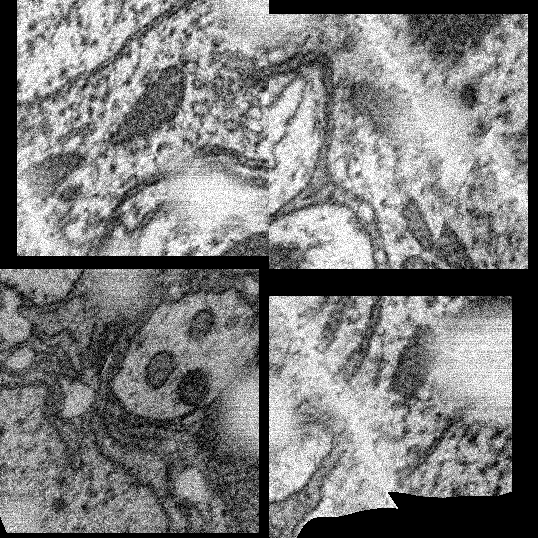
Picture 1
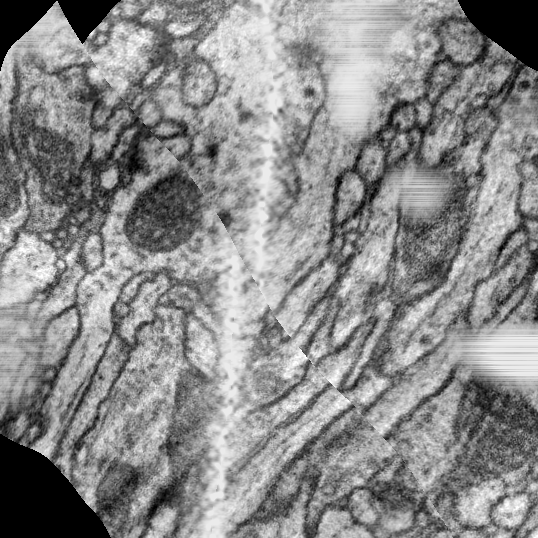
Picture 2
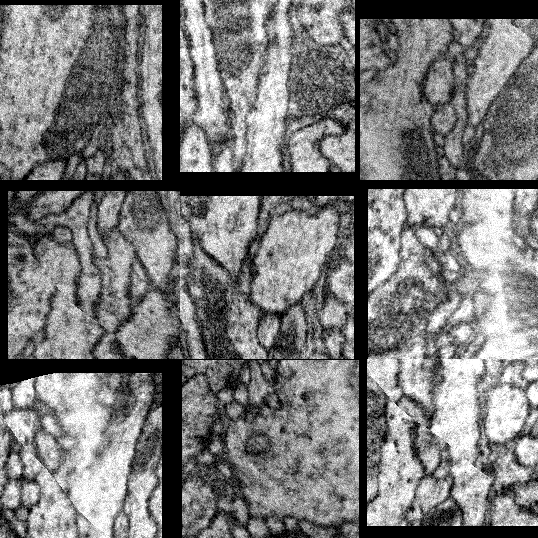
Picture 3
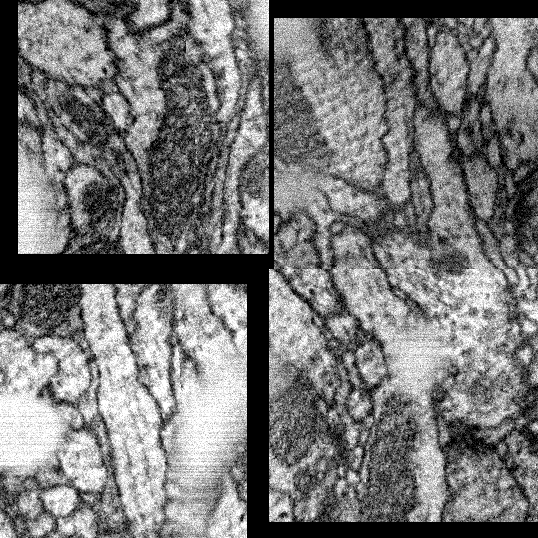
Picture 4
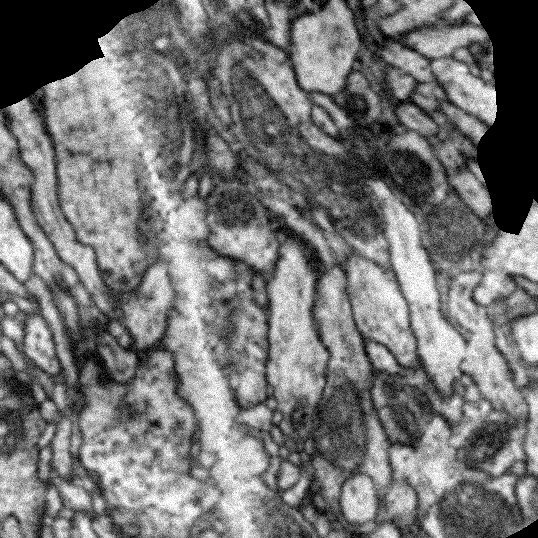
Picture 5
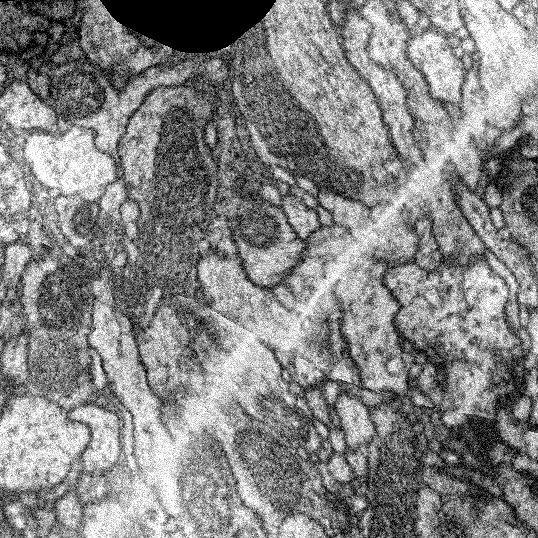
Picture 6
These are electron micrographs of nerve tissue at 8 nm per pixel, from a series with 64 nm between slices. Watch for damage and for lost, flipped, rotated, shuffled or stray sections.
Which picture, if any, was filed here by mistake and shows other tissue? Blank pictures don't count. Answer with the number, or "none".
1

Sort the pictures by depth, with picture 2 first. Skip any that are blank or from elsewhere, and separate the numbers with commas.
2, 3, 4, 5, 6

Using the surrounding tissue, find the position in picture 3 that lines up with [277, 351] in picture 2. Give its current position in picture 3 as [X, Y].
[136, 252]

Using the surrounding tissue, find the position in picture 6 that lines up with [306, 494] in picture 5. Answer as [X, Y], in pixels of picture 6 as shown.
[346, 502]

